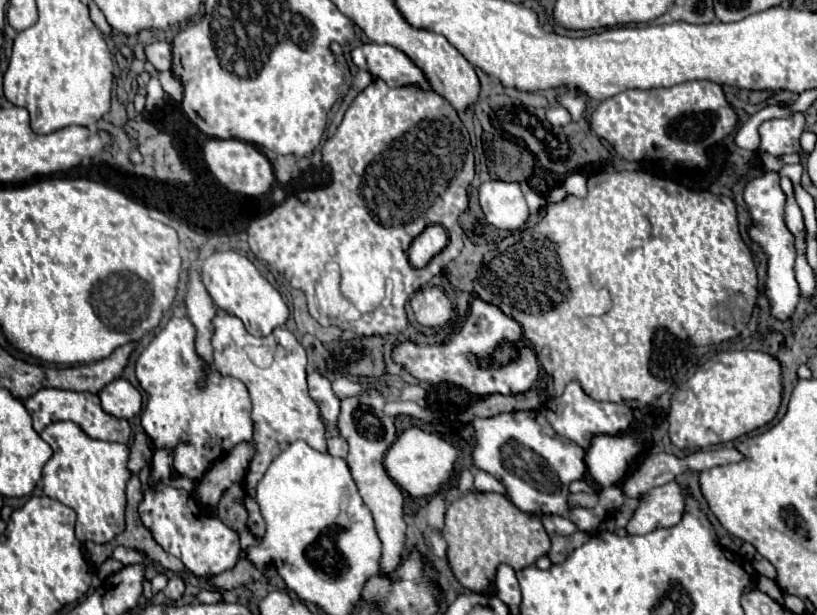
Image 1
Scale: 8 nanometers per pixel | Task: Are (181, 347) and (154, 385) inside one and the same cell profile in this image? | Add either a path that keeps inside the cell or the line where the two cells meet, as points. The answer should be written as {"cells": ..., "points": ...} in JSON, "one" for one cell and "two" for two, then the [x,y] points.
{"cells":"one","points":[[170,363]]}

